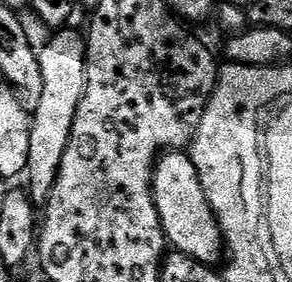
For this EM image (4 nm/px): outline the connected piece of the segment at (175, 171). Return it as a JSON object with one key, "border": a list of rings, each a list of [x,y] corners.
{"border":[[[184,150],[162,154],[157,160],[157,166],[153,169],[153,200],[155,209],[159,209],[159,221],[168,246],[174,252],[200,263],[217,265],[217,262],[222,262],[221,226],[217,224],[217,218],[203,193],[193,160]]]}

